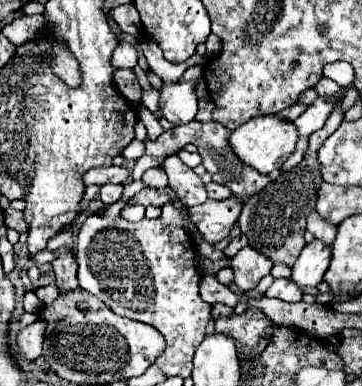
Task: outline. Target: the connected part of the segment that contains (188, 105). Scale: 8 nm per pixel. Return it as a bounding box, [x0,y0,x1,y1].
[159,81,197,125]

